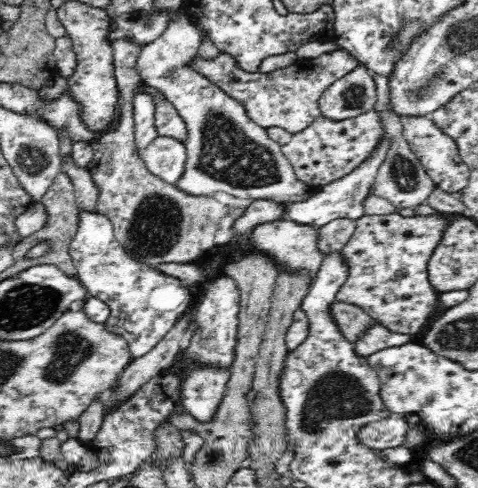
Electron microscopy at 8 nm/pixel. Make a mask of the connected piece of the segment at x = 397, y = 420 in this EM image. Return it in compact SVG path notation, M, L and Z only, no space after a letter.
M392 414L390 418L384 418L364 426L359 431L358 439L374 452L386 448L396 448L403 445L405 434L409 428L404 417Z

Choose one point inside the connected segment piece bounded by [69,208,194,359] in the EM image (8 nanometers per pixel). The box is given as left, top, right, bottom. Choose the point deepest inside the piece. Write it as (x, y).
(145, 304)

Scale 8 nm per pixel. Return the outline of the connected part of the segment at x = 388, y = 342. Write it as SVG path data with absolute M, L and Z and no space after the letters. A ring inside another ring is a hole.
M374 320L374 326L368 328L356 342L354 342L354 353L368 358L374 352L384 348L402 346L414 342L414 336L392 332L379 322Z

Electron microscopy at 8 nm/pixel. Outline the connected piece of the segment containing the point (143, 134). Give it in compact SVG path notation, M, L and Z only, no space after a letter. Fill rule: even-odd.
M140 91L132 100L134 107L134 143L136 151L142 152L157 136L158 129L154 125L154 99L150 93Z

